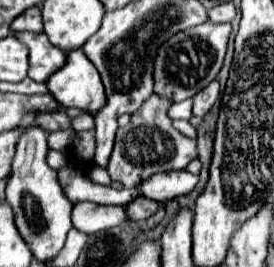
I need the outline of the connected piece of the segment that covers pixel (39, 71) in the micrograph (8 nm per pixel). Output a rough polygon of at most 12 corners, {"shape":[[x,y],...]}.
{"shape":[[20,32],[30,50],[28,76],[48,82],[68,54],[52,48],[42,34]]}

